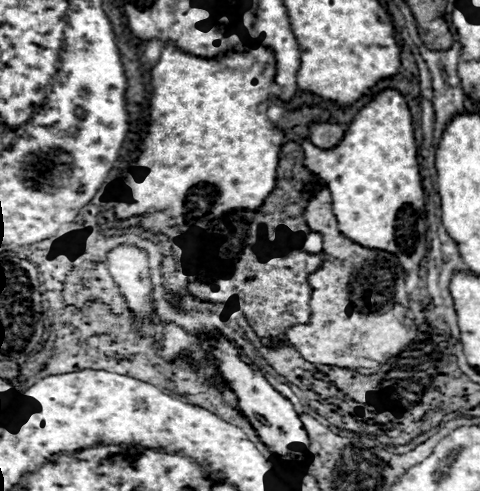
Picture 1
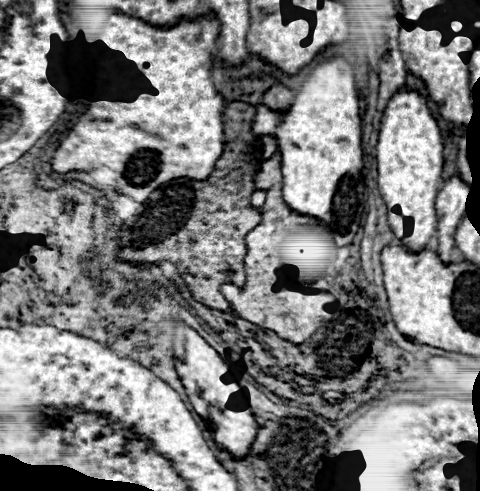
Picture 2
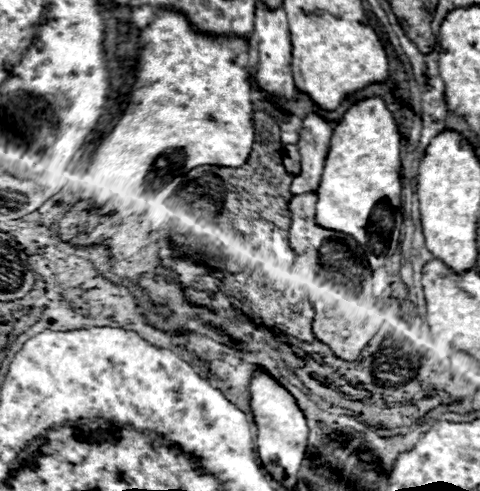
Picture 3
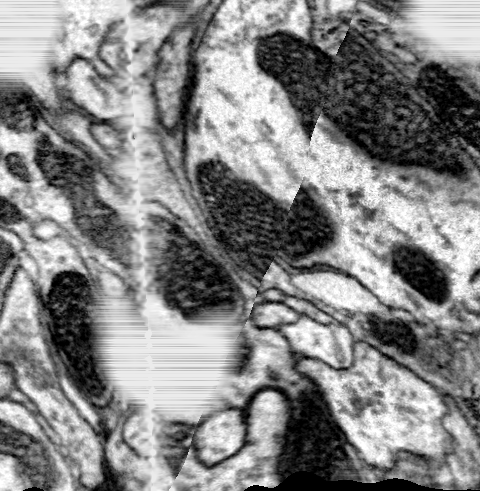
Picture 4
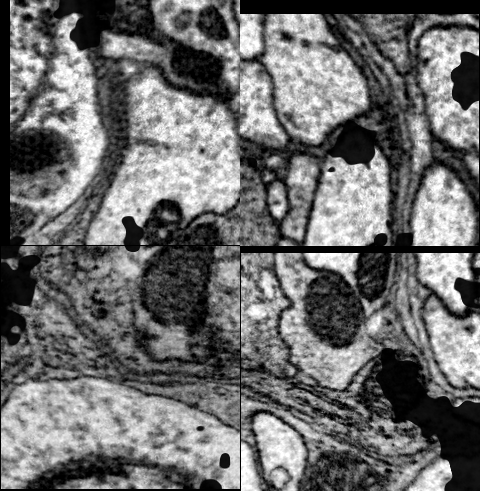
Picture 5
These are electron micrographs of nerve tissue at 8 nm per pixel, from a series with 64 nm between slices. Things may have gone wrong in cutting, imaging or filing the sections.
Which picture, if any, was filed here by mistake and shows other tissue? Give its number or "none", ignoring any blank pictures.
4

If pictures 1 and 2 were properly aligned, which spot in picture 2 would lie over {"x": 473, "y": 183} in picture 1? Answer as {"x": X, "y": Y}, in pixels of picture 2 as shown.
{"x": 408, "y": 149}

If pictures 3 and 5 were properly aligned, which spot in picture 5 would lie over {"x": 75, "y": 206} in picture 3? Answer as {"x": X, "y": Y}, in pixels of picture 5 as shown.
{"x": 70, "y": 233}

